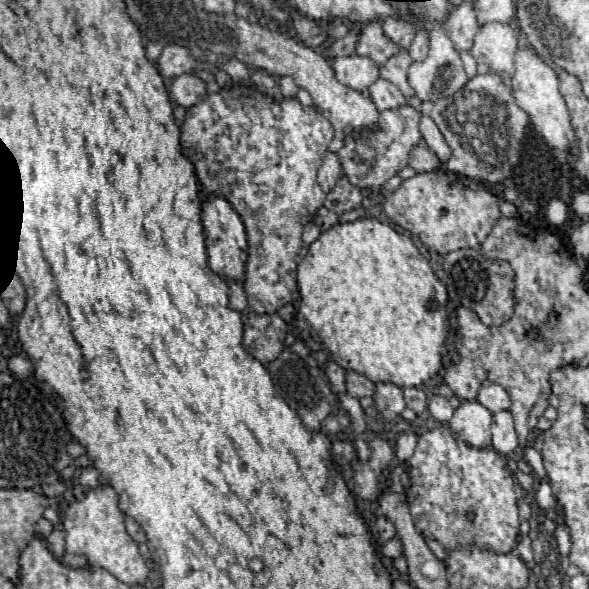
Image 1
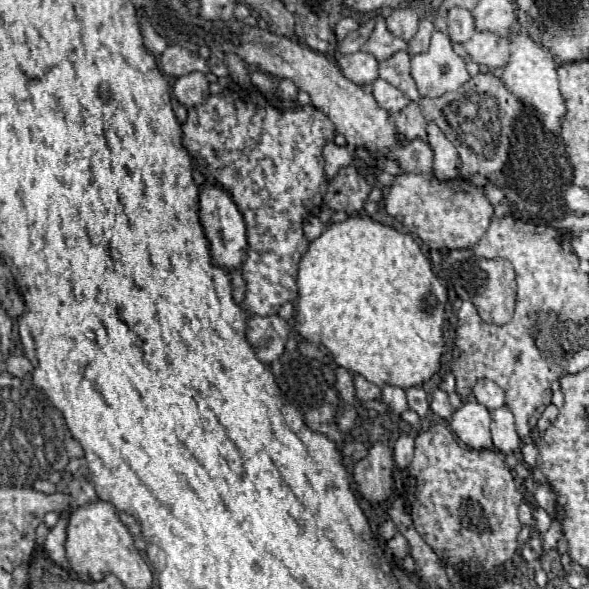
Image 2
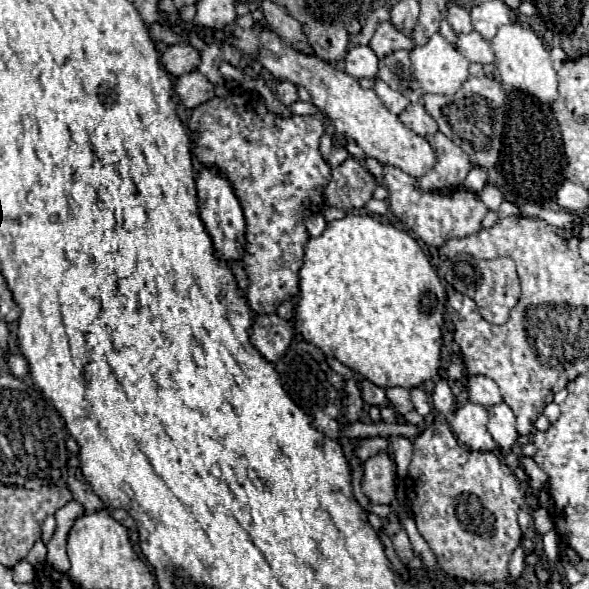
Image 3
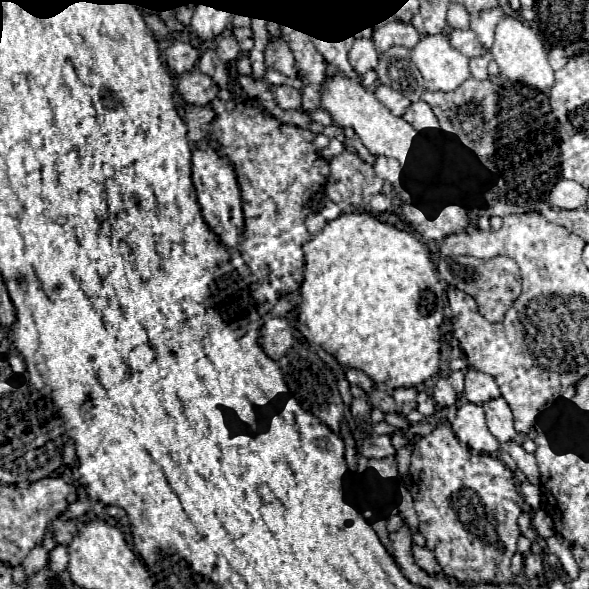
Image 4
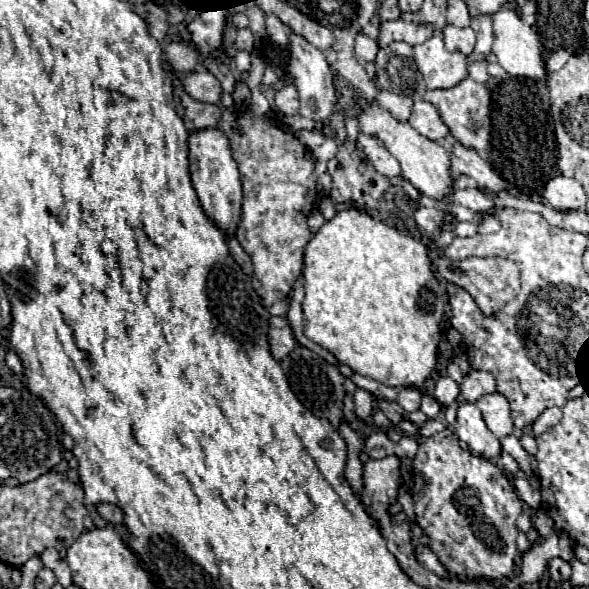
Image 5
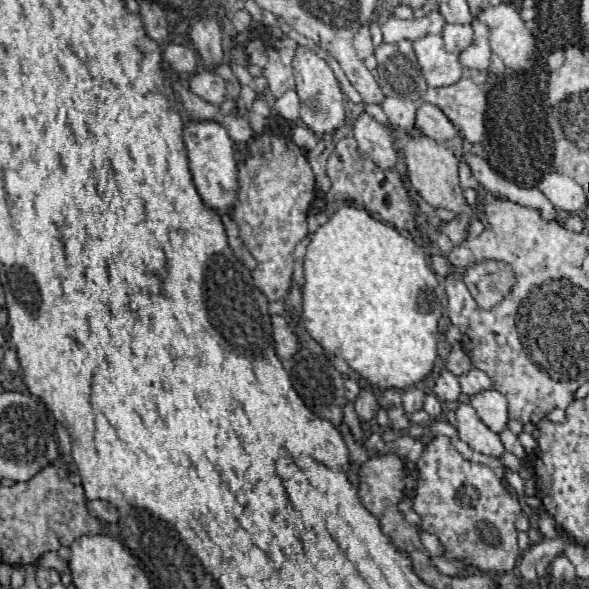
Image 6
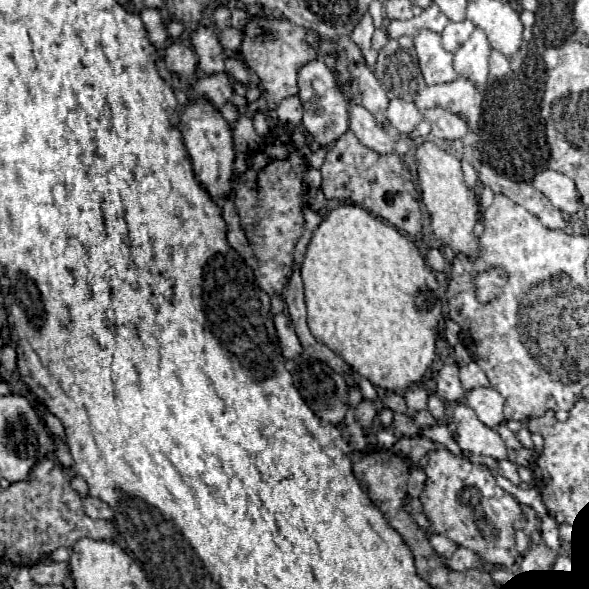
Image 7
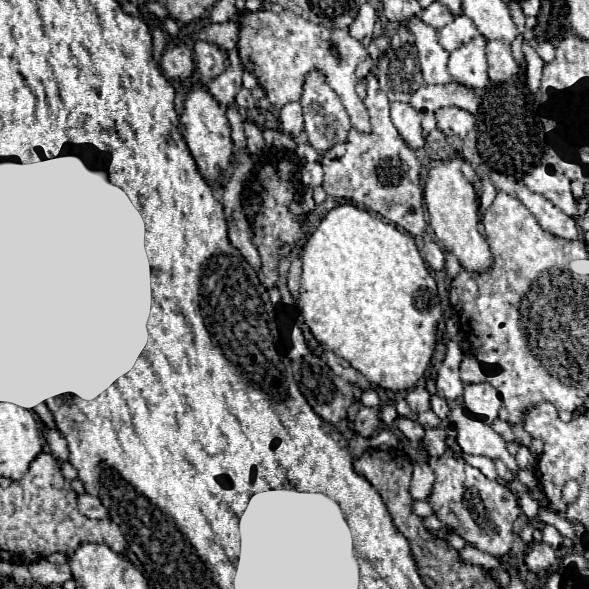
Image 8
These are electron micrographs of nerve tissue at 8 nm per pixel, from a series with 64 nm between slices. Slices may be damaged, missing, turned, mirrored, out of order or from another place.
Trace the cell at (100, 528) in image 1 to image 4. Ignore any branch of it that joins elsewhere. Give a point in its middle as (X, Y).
(99, 559)

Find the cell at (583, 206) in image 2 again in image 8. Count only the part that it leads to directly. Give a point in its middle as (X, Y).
(543, 180)

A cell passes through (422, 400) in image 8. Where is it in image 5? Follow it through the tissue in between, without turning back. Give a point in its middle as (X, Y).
(410, 399)

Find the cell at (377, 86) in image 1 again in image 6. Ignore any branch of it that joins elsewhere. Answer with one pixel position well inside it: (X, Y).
(401, 112)

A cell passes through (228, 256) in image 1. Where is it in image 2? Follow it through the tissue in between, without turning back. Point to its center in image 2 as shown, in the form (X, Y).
(224, 224)

